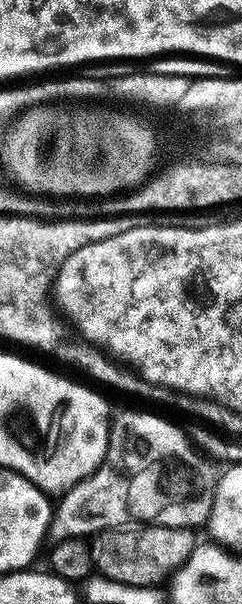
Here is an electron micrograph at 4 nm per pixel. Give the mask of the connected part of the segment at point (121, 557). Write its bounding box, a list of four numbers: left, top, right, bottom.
[91,525,198,587]

